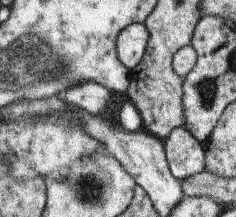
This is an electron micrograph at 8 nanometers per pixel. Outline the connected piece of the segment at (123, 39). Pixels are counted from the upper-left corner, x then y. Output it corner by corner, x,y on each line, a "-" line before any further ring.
131,24
117,36
117,58
131,70
143,60
148,43
149,32
145,24

